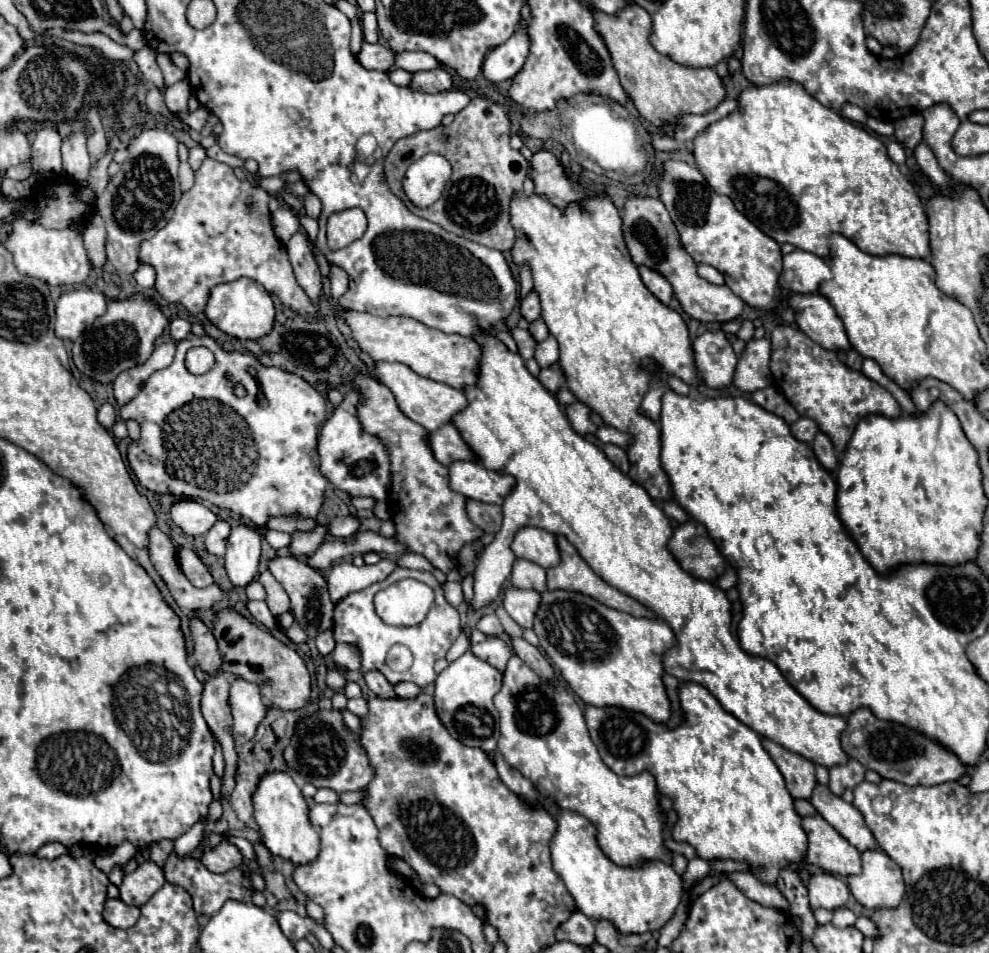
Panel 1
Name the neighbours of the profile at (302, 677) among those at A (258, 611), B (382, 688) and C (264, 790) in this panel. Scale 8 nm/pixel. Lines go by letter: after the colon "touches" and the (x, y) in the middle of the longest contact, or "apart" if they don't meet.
A: touches (263, 626)
B: apart
C: apart

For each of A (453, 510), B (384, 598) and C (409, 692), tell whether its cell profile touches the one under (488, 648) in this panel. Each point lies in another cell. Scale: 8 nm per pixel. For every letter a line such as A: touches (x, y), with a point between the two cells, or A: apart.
A: apart
B: apart
C: apart

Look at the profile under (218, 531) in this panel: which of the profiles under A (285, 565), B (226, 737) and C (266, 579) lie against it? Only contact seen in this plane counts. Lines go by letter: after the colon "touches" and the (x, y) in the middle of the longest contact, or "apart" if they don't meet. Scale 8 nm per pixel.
A: apart
B: apart
C: apart

